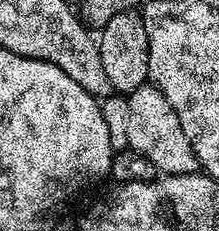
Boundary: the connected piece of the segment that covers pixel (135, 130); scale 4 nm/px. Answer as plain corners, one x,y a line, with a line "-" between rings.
147,81
139,89
128,92
127,98
127,141
128,150
138,151
153,167
158,167
161,175
192,175
198,170
197,154
193,152
191,141
179,123
175,109
171,109
171,101
163,95
152,82

